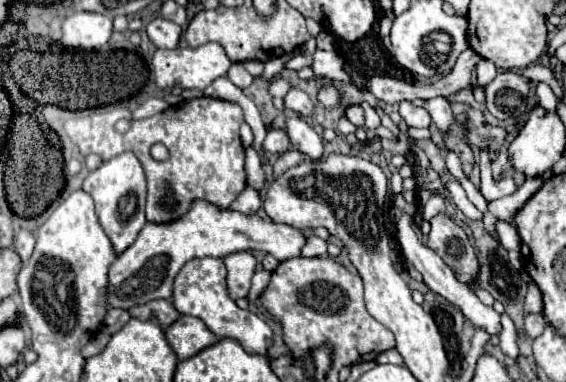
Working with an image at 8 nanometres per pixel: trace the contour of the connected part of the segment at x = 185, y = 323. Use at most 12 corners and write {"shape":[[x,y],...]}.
{"shape":[[181,316],[165,334],[179,360],[219,342],[193,316]]}

